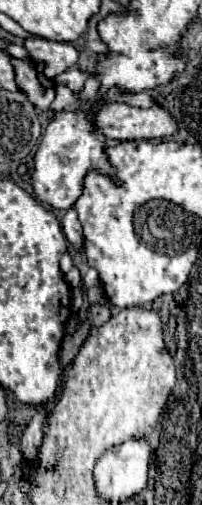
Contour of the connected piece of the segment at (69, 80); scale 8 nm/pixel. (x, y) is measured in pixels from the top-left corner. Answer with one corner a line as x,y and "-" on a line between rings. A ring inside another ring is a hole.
68,69
64,73
60,73
58,77
54,77
54,85
66,85
72,93
80,93
84,89
84,81
88,79
86,73
82,73
80,69

